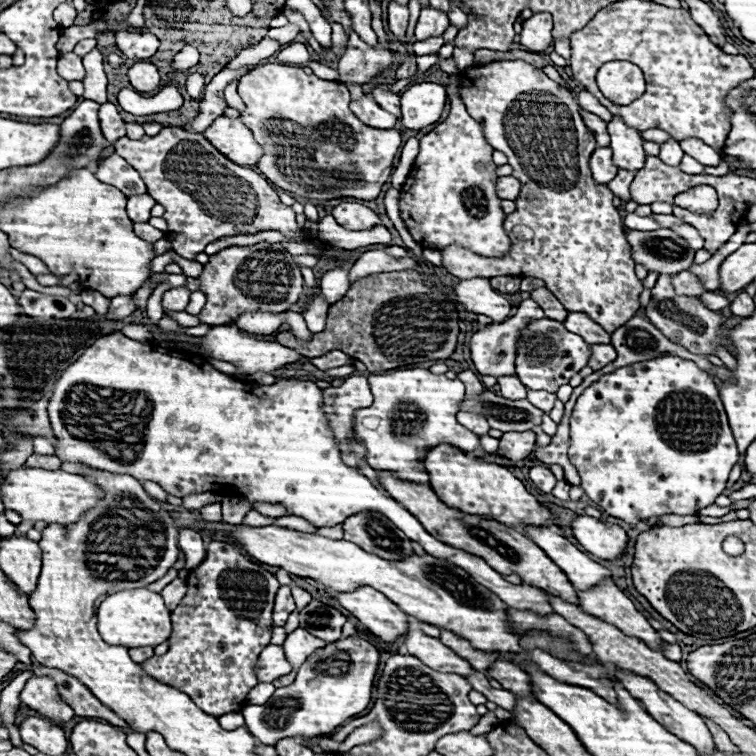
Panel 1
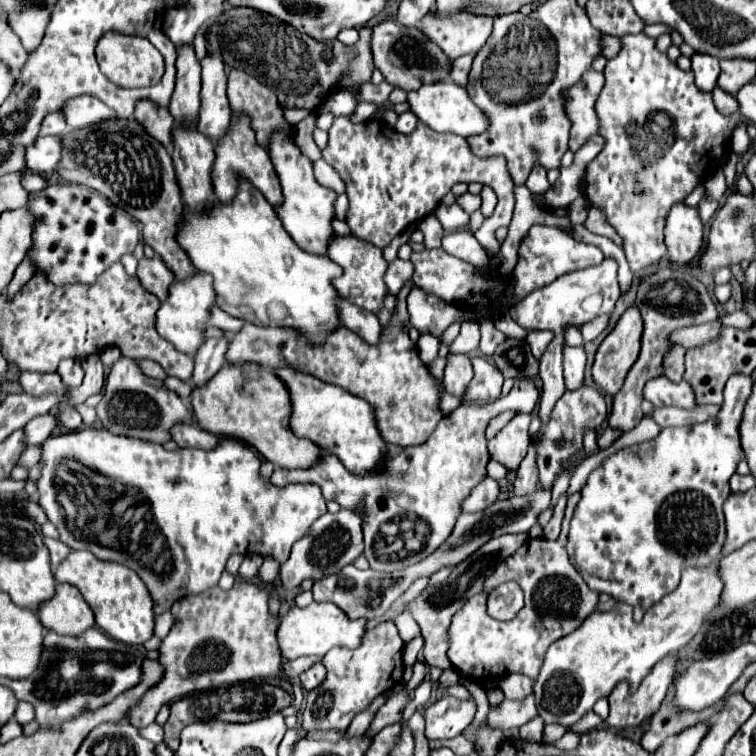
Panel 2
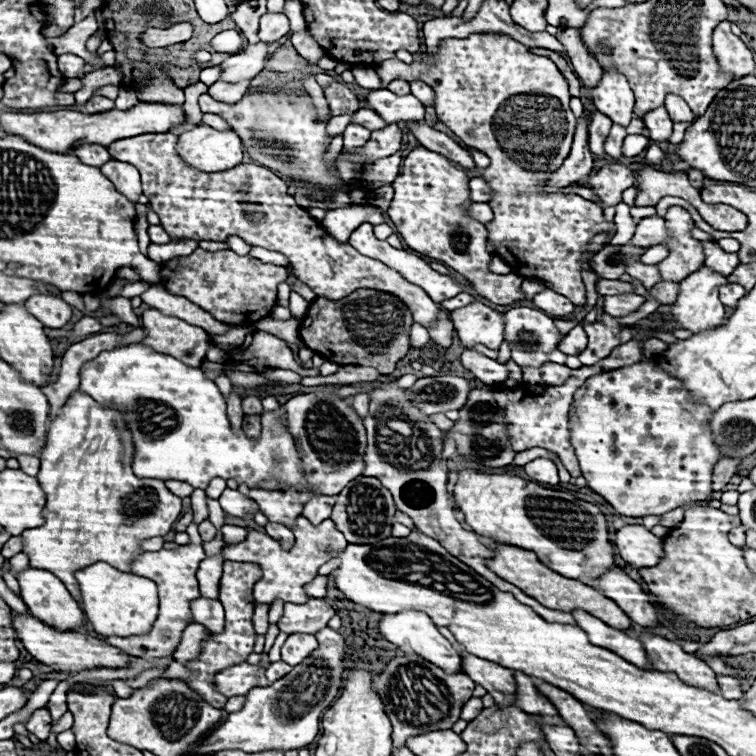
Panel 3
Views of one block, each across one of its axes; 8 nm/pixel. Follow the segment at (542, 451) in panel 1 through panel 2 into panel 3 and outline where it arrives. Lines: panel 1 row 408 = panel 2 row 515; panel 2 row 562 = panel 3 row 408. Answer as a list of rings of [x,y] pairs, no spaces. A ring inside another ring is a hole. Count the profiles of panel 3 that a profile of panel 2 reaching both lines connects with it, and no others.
[[[630,340],[626,344],[620,344],[614,348],[614,352],[600,360],[594,366],[582,366],[578,370],[572,370],[570,378],[560,384],[560,386],[540,386],[540,384],[518,384],[514,388],[508,388],[504,384],[484,384],[480,380],[476,382],[476,388],[490,388],[494,400],[498,402],[498,406],[504,410],[506,422],[508,422],[508,440],[514,452],[524,452],[528,448],[546,448],[552,450],[560,456],[562,464],[566,466],[566,470],[578,478],[580,476],[580,466],[574,454],[574,448],[570,444],[570,428],[568,428],[568,412],[572,408],[572,400],[576,390],[592,376],[592,374],[602,374],[604,370],[616,370],[620,366],[632,366],[636,362],[642,360],[642,344],[638,340]]]

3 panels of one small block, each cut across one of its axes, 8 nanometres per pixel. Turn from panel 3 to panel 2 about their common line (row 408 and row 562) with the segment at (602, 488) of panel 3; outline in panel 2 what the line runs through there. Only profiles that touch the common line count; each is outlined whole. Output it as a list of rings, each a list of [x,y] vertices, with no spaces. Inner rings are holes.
[[[734,374],[728,382],[726,382],[726,390],[724,390],[724,404],[722,410],[716,418],[710,418],[702,424],[692,424],[692,426],[680,426],[680,428],[662,428],[662,432],[646,442],[634,444],[634,446],[626,446],[622,450],[618,450],[616,454],[608,456],[596,470],[590,472],[586,484],[580,490],[580,502],[576,504],[574,510],[574,518],[570,522],[570,532],[568,532],[568,542],[566,542],[566,552],[570,556],[572,566],[582,574],[584,582],[600,592],[600,594],[610,594],[614,600],[630,604],[636,614],[644,614],[644,610],[648,610],[648,606],[652,606],[654,602],[658,602],[662,596],[670,594],[672,590],[676,590],[678,582],[680,582],[680,574],[686,568],[704,568],[708,566],[712,560],[718,558],[722,546],[724,546],[724,538],[726,538],[726,526],[724,526],[724,512],[722,512],[722,504],[730,494],[730,486],[728,480],[730,476],[736,472],[738,462],[744,458],[742,446],[740,446],[740,422],[742,422],[742,412],[744,412],[744,404],[748,400],[752,392],[752,378],[744,376],[744,374]]]

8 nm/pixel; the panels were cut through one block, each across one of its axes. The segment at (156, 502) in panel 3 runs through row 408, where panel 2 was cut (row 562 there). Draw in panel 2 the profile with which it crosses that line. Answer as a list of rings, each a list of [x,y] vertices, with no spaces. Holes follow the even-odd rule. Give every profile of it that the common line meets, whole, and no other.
[[[74,550],[56,568],[54,578],[58,584],[72,584],[82,592],[84,600],[96,614],[96,626],[110,638],[130,646],[142,646],[154,634],[154,602],[144,582],[128,566],[100,560],[88,550]]]

